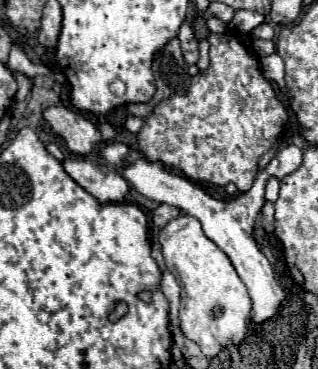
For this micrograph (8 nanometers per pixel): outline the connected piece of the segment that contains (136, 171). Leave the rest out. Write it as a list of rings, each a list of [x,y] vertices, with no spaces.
[[[288,145],[282,151],[278,151],[272,157],[272,161],[258,173],[258,179],[254,181],[252,189],[246,191],[246,193],[242,193],[242,195],[238,195],[238,197],[234,197],[232,201],[218,201],[218,199],[210,197],[202,187],[194,185],[184,175],[166,171],[162,163],[148,163],[136,151],[130,153],[130,161],[132,163],[128,167],[124,167],[122,175],[124,175],[124,179],[138,193],[142,193],[144,197],[148,197],[152,201],[178,207],[182,213],[196,217],[202,223],[202,229],[204,229],[206,237],[210,241],[214,241],[228,255],[228,259],[232,261],[236,273],[238,273],[238,277],[242,279],[242,283],[246,285],[246,289],[250,293],[250,299],[252,299],[252,315],[250,315],[250,321],[252,321],[252,325],[256,327],[256,325],[264,323],[266,319],[276,317],[278,307],[284,301],[284,289],[276,281],[276,275],[274,275],[274,269],[272,269],[270,261],[258,249],[252,231],[254,231],[256,215],[260,213],[260,209],[262,209],[264,201],[266,201],[264,199],[264,187],[266,187],[268,179],[270,177],[286,177],[292,171],[296,171],[300,167],[300,163],[302,163],[302,151],[296,145]]]

